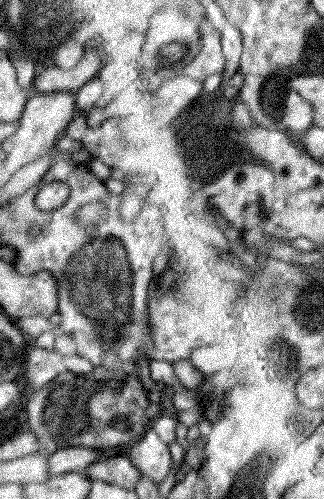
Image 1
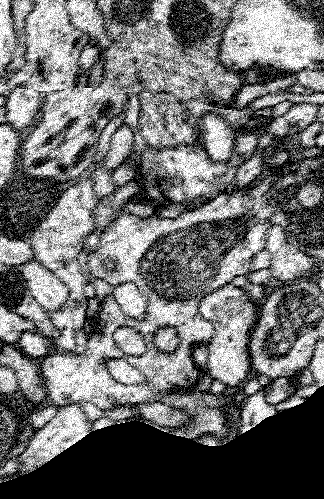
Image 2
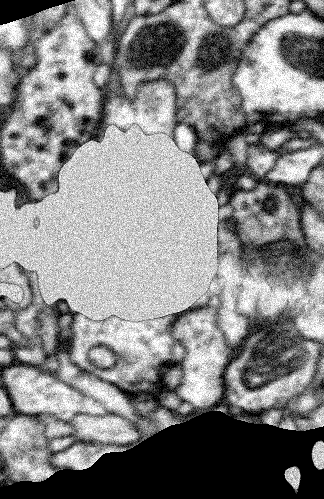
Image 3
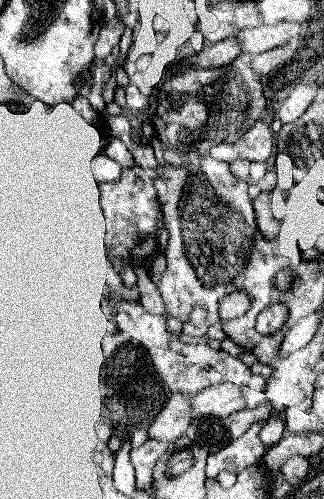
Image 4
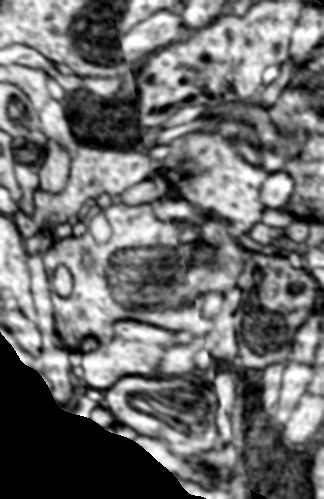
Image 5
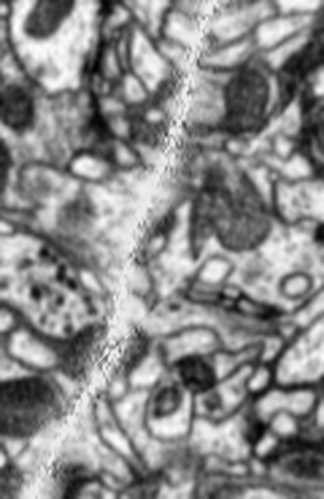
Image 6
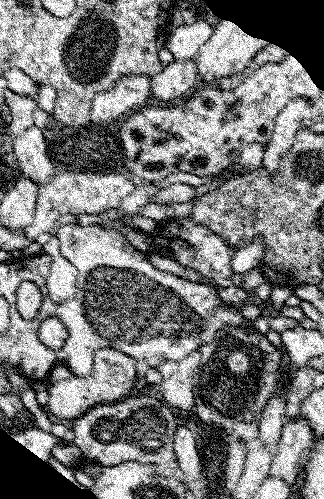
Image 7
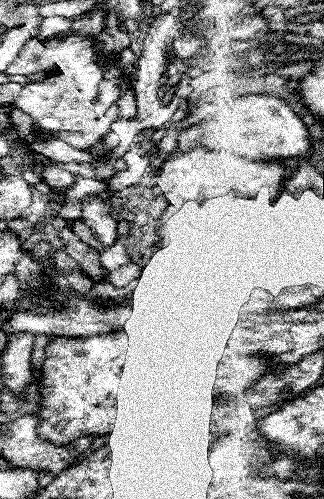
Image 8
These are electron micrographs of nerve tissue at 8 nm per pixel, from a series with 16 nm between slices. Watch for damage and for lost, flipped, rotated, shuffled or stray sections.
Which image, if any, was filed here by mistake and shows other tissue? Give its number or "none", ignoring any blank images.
8

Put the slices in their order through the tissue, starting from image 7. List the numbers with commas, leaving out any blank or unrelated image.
7, 2, 4, 1, 5, 6, 3

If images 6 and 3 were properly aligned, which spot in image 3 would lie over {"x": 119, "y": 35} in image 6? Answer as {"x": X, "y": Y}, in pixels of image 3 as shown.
{"x": 304, "y": 138}

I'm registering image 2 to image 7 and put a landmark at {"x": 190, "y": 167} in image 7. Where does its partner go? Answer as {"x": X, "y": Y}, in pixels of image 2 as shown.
{"x": 106, "y": 117}

